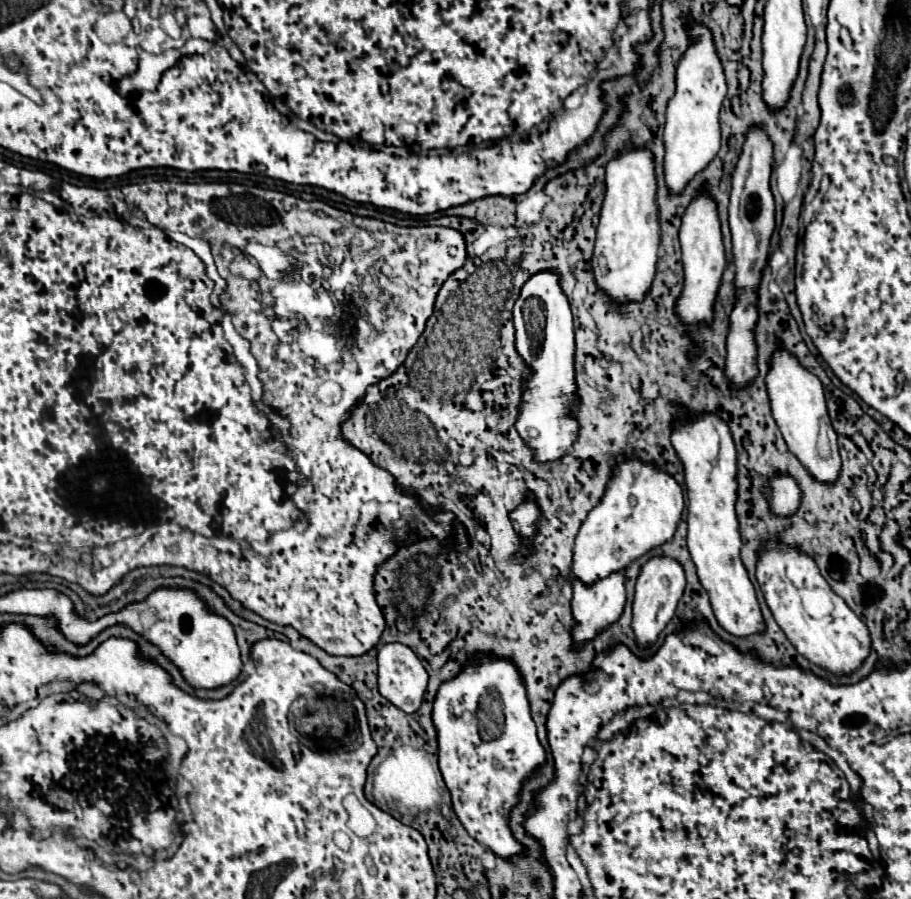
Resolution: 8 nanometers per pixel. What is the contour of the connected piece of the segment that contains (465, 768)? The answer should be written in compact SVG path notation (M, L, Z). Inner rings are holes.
M477 654L453 680L441 684L433 702L433 724L439 740L439 768L451 792L455 814L469 836L503 860L521 854L525 846L511 834L509 816L519 804L523 782L545 764L547 752L537 738L519 670L511 660L495 660L491 654ZM489 694L493 696L495 712L481 720L479 700ZM481 736L499 738L483 742Z

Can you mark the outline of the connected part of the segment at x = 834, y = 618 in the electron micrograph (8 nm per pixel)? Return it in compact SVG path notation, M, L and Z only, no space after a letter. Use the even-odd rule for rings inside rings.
M767 542L759 554L755 576L777 624L801 656L835 676L849 676L865 662L871 652L871 632L843 598L829 588L813 558L787 544Z

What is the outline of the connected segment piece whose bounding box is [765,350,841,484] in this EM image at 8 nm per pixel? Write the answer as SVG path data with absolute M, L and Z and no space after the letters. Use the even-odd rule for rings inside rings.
M783 350L783 352L775 352L765 384L767 384L769 398L771 398L773 418L789 450L799 458L799 462L803 462L803 468L811 474L811 478L815 478L817 482L825 482L825 484L835 484L841 474L841 456L839 456L839 446L837 446L837 434L827 414L823 386L819 378L813 376L809 370L805 370L795 356ZM821 430L825 430L829 438L829 448L831 448L829 456L823 456L823 452L819 452Z

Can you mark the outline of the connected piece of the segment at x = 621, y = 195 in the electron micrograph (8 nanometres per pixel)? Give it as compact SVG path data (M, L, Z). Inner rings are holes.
M649 150L621 152L607 166L607 192L597 226L597 240L593 252L593 276L615 304L643 302L651 290L657 270L659 248L659 216L657 216L657 182L653 172L653 154Z

